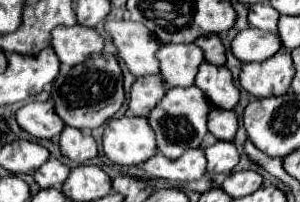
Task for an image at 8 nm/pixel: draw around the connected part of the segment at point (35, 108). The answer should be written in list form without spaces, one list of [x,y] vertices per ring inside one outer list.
[[[50,101],[26,103],[16,111],[16,121],[34,139],[52,139],[64,129],[64,123],[54,113],[54,105],[50,105]]]

